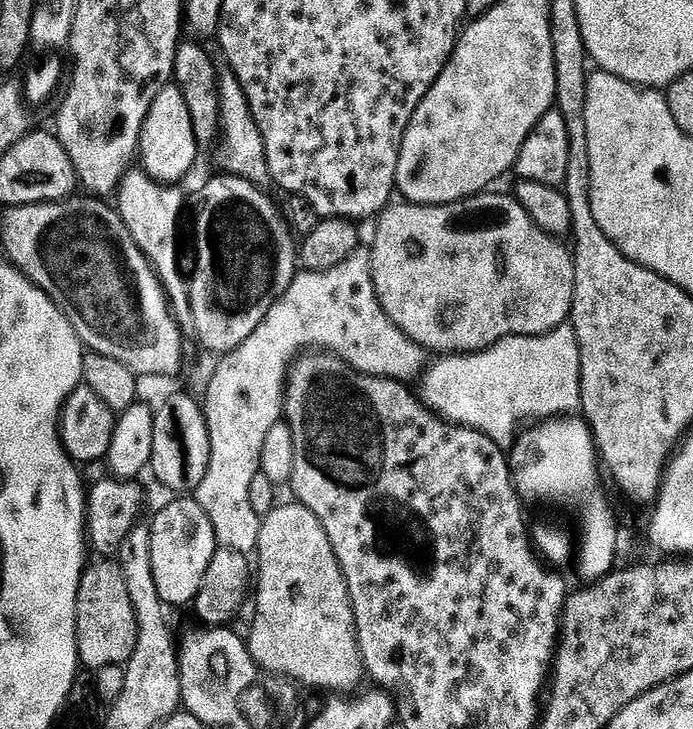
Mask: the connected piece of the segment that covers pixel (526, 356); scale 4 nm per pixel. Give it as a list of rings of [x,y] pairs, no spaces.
[[[565,326],[545,336],[507,336],[485,352],[445,355],[424,374],[423,399],[451,423],[478,430],[497,442],[510,439],[523,424],[535,425],[575,413],[580,404],[580,391],[584,388],[584,360],[580,357],[581,337],[579,340],[570,329]]]

